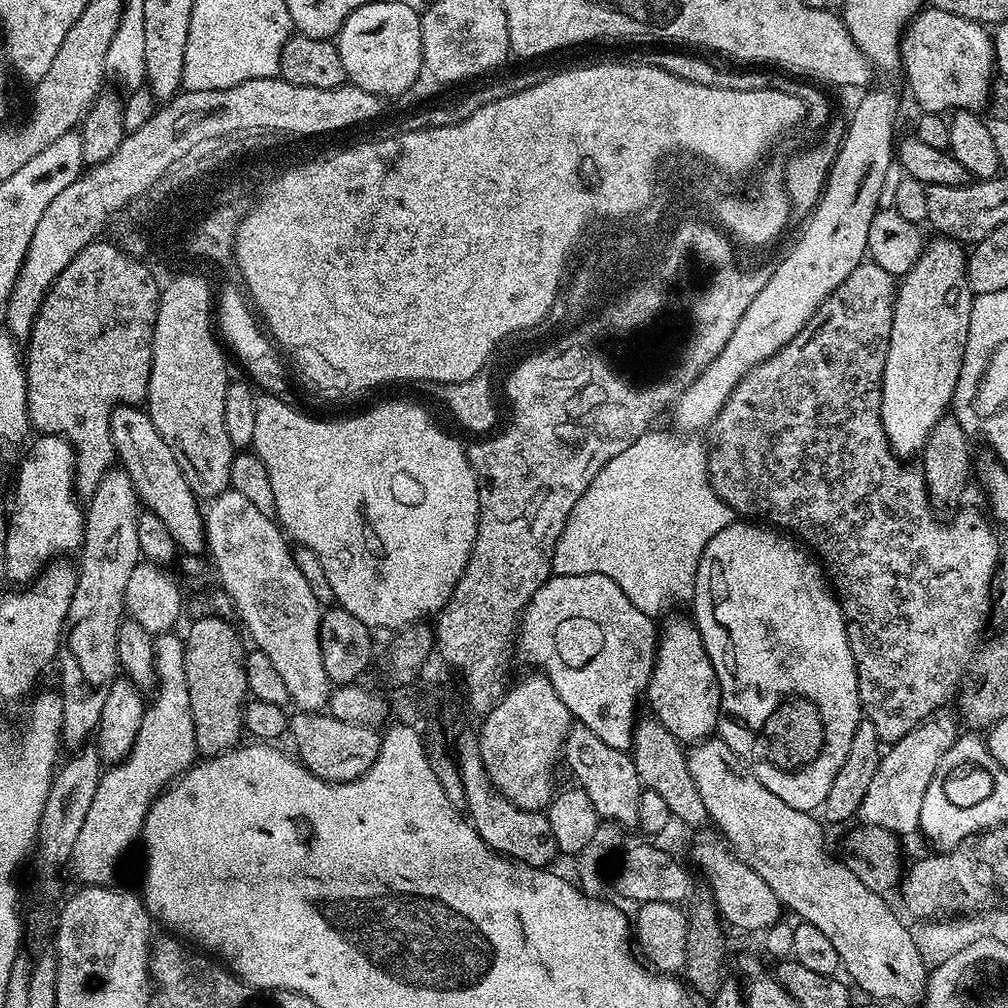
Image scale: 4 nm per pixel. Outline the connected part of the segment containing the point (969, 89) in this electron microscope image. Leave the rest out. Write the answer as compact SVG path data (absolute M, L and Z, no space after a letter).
M928 6L917 12L904 29L900 40L900 68L921 113L980 110L992 95L994 40L985 25Z

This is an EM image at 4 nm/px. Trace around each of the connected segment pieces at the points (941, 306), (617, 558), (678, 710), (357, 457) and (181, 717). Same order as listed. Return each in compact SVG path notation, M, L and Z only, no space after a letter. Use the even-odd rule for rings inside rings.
M947 238L929 239L924 245L918 262L913 268L904 275L899 281L896 290L896 305L892 307L892 329L890 330L890 346L886 354L886 370L882 378L882 406L880 413L882 414L882 426L886 430L886 438L888 445L892 447L893 452L901 458L908 458L915 454L923 453L926 442L930 438L930 430L934 430L934 426L949 411L952 403L952 395L958 386L958 374L962 370L962 362L964 361L964 351L966 350L966 338L970 330L970 310L972 309L972 298L974 293L968 285L968 261L966 252L957 241Z
M656 431L645 432L642 438L638 438L630 446L626 446L626 450L622 450L622 454L618 454L618 458L610 458L610 462L606 462L606 466L602 466L602 470L598 470L594 482L590 482L590 486L582 494L582 498L578 498L570 521L570 536L572 532L571 575L602 574L606 578L618 582L622 594L626 594L626 598L630 598L630 602L634 602L634 606L638 606L638 610L642 610L647 616L653 618L659 617L659 612L664 612L667 608L674 607L675 604L687 605L691 601L696 589L698 562L702 558L702 550L706 550L706 542L710 542L710 538L714 538L714 534L718 534L720 530L734 522L732 508L726 506L726 502L722 502L722 498L718 498L718 494L712 489L712 483L708 477L708 453L705 445L700 445L696 438L675 440L668 432Z
M691 619L672 620L665 628L663 625L656 646L656 665L646 689L647 700L652 707L651 715L659 720L662 727L676 740L685 745L691 746L709 739L717 731L720 722L720 683L710 662L710 654L706 654L706 646L702 642L700 632Z
M262 394L257 397L257 425L254 426L252 448L258 458L266 462L266 471L273 484L275 519L293 541L297 540L295 543L299 547L314 550L318 562L322 562L322 570L326 570L326 578L330 581L330 590L334 590L336 604L354 614L354 618L358 618L358 622L362 622L370 630L399 630L428 618L424 616L431 617L439 613L447 604L458 578L462 578L466 570L466 562L472 556L472 547L478 534L480 482L475 470L470 466L465 445L460 445L450 433L443 432L428 417L426 409L419 408L416 404L407 404L404 400L396 400L393 404L380 404L358 416L342 420L320 420L304 414L278 397L276 394Z
M175 631L159 633L154 639L154 650L156 651L156 683L154 693L156 697L151 697L150 703L145 707L144 717L142 718L142 727L138 730L138 738L134 738L134 746L130 750L128 757L121 764L113 764L101 775L98 782L98 790L94 790L94 802L90 802L90 811L86 814L86 822L82 822L82 831L78 833L78 842L74 842L70 868L76 871L76 876L85 885L91 886L97 882L103 881L103 876L108 876L124 860L124 855L132 848L132 843L141 839L144 830L144 819L148 817L148 812L152 808L152 801L168 787L169 784L180 779L193 764L197 763L198 753L196 751L196 735L194 734L194 714L190 714L190 690L186 686L186 654L184 653L185 637L176 636Z

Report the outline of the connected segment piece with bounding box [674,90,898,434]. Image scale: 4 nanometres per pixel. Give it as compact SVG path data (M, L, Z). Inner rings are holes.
M868 90L856 104L852 116L847 121L844 139L840 144L840 151L832 162L824 182L823 192L816 203L815 208L803 221L804 229L796 240L796 245L780 260L780 265L773 270L765 279L762 290L746 306L738 326L734 326L734 334L730 334L730 342L722 346L722 350L710 362L710 366L695 382L684 391L674 405L676 411L676 424L681 428L681 433L696 434L699 428L707 429L716 421L716 415L722 410L726 398L738 386L741 378L754 366L761 364L766 358L770 358L782 346L786 346L799 332L810 322L810 318L826 302L826 298L846 278L850 278L852 271L860 264L865 263L868 251L868 239L870 238L870 222L874 222L874 214L880 208L878 194L882 194L882 182L894 168L894 143L896 136L896 96L892 92L872 92Z

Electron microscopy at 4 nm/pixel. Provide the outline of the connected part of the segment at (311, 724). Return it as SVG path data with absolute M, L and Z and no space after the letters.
M293 711L290 737L296 743L295 755L304 767L326 782L341 784L362 778L378 758L381 733L375 727L356 724L353 720L334 718L331 714Z

